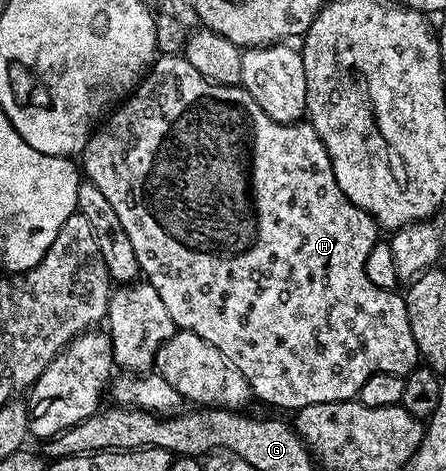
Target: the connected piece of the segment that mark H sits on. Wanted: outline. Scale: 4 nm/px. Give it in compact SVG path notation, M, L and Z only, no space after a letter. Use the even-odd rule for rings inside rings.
M162 54L155 57L154 65L135 86L133 94L90 135L80 155L80 166L88 181L104 192L116 216L120 216L120 224L124 224L124 232L128 232L128 240L132 240L132 249L136 251L138 269L145 281L160 292L160 300L164 300L164 308L168 308L168 316L172 316L175 327L179 331L195 333L200 340L218 349L230 365L242 373L244 380L248 380L255 399L289 412L302 410L308 404L349 402L357 399L368 376L376 372L405 376L419 365L405 297L392 290L376 288L376 284L368 280L368 272L364 272L364 260L368 260L368 252L372 252L380 240L380 227L372 215L356 208L356 204L340 192L340 184L336 184L332 172L332 160L309 121L287 124L272 120L272 116L268 116L268 112L264 112L264 108L260 108L241 85L210 82L188 64L185 56Z

